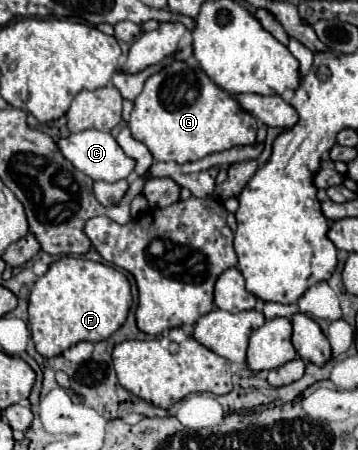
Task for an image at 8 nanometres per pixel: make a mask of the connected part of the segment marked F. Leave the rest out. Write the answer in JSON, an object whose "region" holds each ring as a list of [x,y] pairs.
{"region":[[[80,257],[54,261],[30,291],[28,321],[36,351],[56,357],[80,341],[108,339],[126,321],[130,303],[130,283],[118,269]]]}

